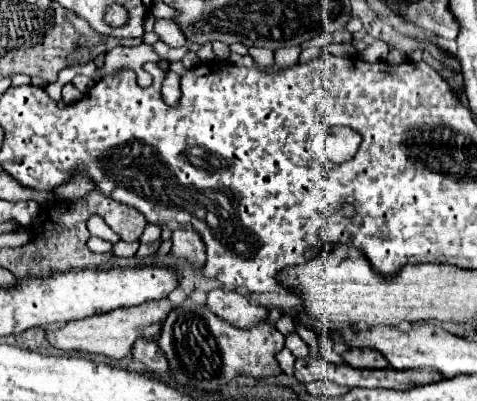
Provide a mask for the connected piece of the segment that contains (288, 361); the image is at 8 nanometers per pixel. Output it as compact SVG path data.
M284 348L282 352L278 352L278 354L276 354L276 358L278 358L278 362L280 362L282 372L284 372L284 374L288 374L288 376L292 376L292 374L294 374L294 364L296 364L296 358L292 356L292 352Z

